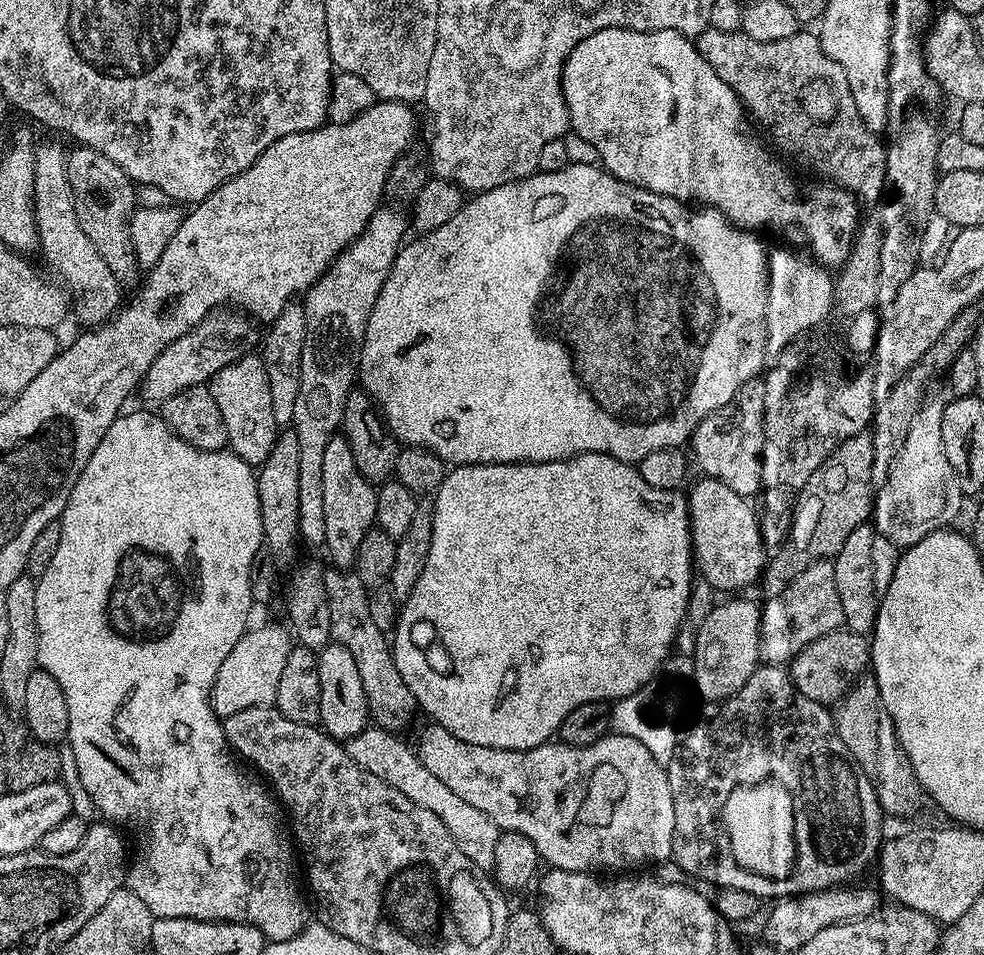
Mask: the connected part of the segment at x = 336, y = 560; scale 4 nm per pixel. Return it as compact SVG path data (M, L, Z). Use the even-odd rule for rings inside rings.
M334 434L326 445L322 457L322 491L326 506L326 538L323 547L328 548L328 556L335 567L351 569L355 565L362 538L366 538L376 522L376 488L373 481L365 478L358 470L358 462L354 462L354 454L350 454L350 446L343 434Z

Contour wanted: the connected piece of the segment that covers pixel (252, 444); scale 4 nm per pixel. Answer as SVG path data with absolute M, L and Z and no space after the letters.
M256 354L238 357L230 366L222 366L206 386L214 394L214 402L218 402L218 411L226 426L228 448L250 465L264 464L276 441L278 425L270 402L270 381L261 357Z

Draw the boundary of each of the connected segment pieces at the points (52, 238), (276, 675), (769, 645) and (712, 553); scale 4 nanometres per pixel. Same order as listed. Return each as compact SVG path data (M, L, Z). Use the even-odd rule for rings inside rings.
M44 140L35 145L34 151L34 211L40 235L39 251L44 251L45 262L61 276L63 287L74 301L74 316L84 326L102 324L111 320L121 307L122 286L114 274L110 274L110 266L102 262L102 254L96 244L86 238L86 230L78 226L78 214L74 214L74 198L70 194L66 148L56 140Z
M264 624L261 628L245 631L244 636L238 638L234 650L226 654L226 662L222 662L218 669L218 678L214 678L212 687L212 710L217 716L223 718L238 714L238 710L275 705L278 681L282 679L286 658L294 647L289 629L280 624Z
M832 560L814 562L782 594L763 601L760 614L760 658L768 666L784 666L791 662L810 642L845 627L842 598L838 598L838 582L834 578Z
M700 478L700 481L697 482L696 485L693 486L692 489L687 489L686 495L688 497L688 520L692 524L692 558L694 561L694 568L697 573L700 572L704 575L704 580L709 584L712 588L717 588L720 592L728 592L724 594L736 594L739 588L748 588L757 583L760 577L763 576L764 570L766 567L766 549L764 546L764 539L762 538L762 534L760 533L760 517L758 515L757 509L755 507L752 508L747 499L743 496L739 496L734 490L730 490L730 486L726 486L722 482L718 482L717 480L713 480L711 478Z

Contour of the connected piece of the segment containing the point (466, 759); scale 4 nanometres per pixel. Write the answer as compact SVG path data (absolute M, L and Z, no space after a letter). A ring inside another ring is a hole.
M431 722L425 723L425 728L420 732L420 745L415 745L414 751L420 757L422 766L426 766L426 770L430 770L430 774L434 774L434 778L440 779L449 790L454 790L454 794L458 794L458 798L462 798L465 802L470 802L470 806L482 810L482 814L486 814L486 818L490 818L505 832L517 832L525 835L534 842L539 859L552 868L561 868L567 872L587 872L589 874L603 873L603 868L613 868L613 873L620 874L623 868L636 868L632 870L640 870L643 864L663 865L665 862L672 860L672 843L674 842L674 798L670 790L670 782L665 765L656 761L654 754L650 754L650 750L646 750L646 746L642 746L642 742L638 742L629 736L618 736L609 734L604 736L598 742L594 742L590 746L582 746L575 748L563 742L549 742L539 744L536 748L527 748L519 752L518 750L502 750L501 748L491 748L490 746L474 746L470 742L462 742L462 738L454 738L454 734L450 734L440 724Z

